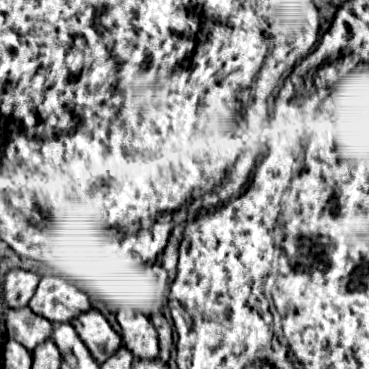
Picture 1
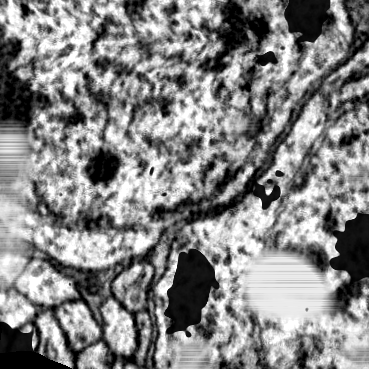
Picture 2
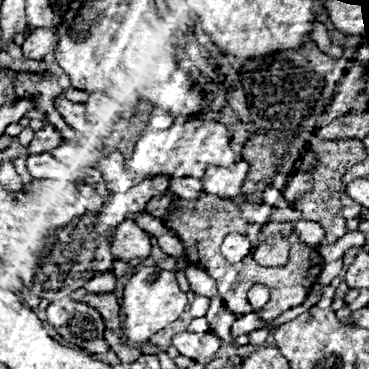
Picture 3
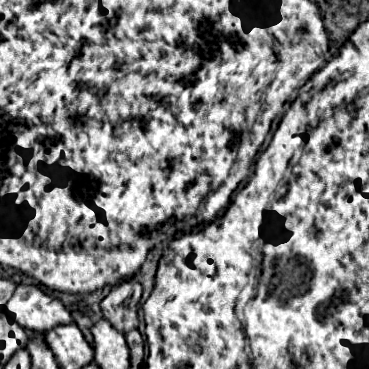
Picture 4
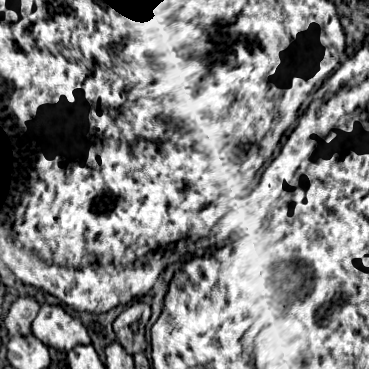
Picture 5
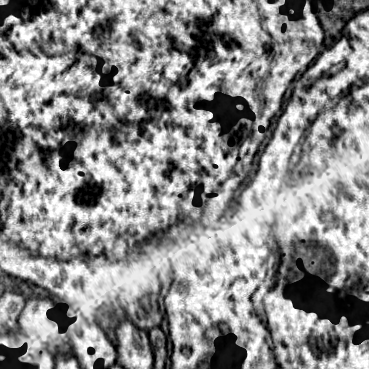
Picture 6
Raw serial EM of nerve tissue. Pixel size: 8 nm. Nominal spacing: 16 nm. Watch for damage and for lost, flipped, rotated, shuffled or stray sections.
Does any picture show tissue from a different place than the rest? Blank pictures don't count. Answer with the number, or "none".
3

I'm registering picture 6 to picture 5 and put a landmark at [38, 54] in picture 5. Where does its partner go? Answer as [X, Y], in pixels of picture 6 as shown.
[16, 55]

